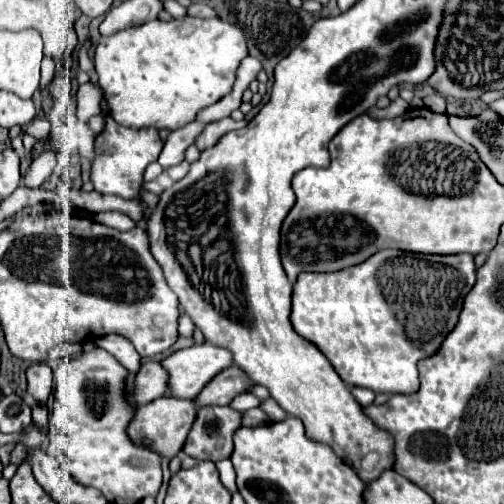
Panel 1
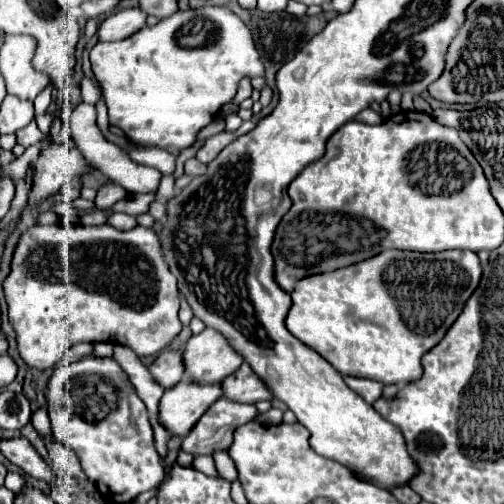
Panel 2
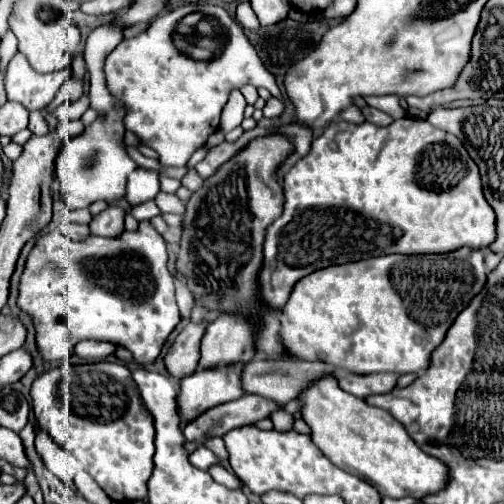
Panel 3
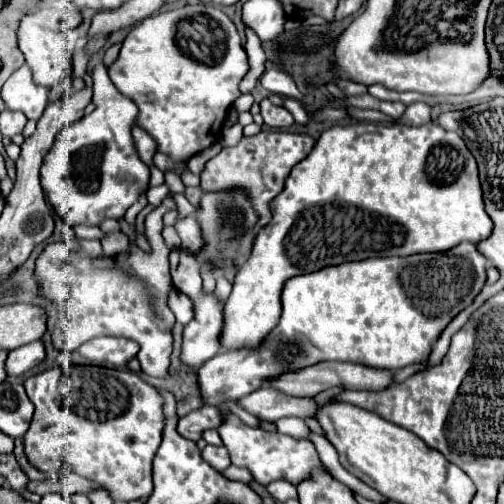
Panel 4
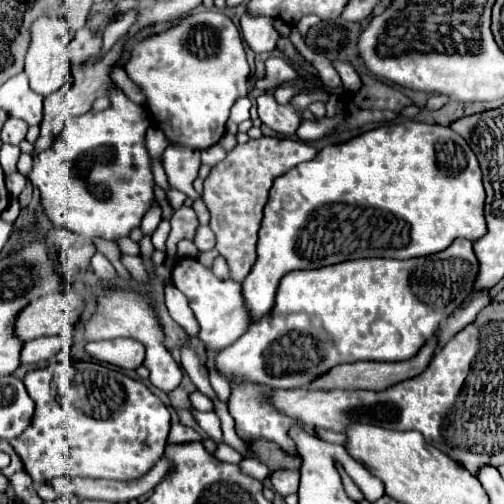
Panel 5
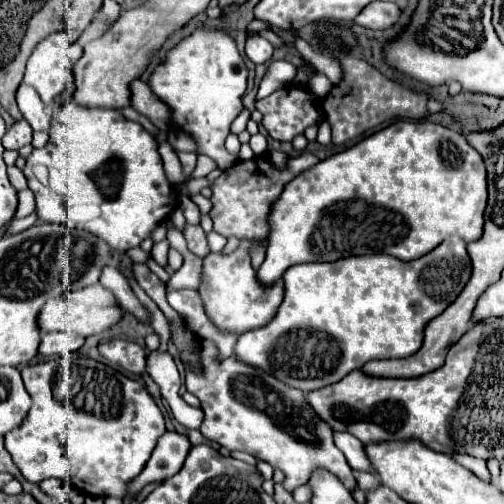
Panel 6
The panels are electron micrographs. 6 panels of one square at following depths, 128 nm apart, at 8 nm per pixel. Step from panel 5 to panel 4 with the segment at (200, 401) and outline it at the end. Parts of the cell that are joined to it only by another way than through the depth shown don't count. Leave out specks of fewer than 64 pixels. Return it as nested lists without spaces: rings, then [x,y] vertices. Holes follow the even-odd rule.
[[[230,412],[226,414],[226,420],[220,426],[218,434],[230,454],[232,464],[238,468],[246,468],[252,474],[252,480],[262,486],[268,486],[274,480],[286,480],[298,486],[300,482],[310,480],[314,470],[328,472],[314,444],[306,438],[294,438],[294,436],[286,436],[280,432],[264,432],[262,428],[250,428],[236,414],[230,414]]]

